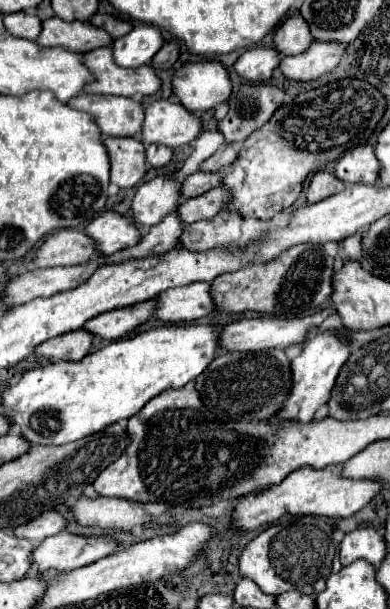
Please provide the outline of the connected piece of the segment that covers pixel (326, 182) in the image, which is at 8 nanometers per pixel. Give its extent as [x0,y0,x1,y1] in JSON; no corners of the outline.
[306,169,344,203]

